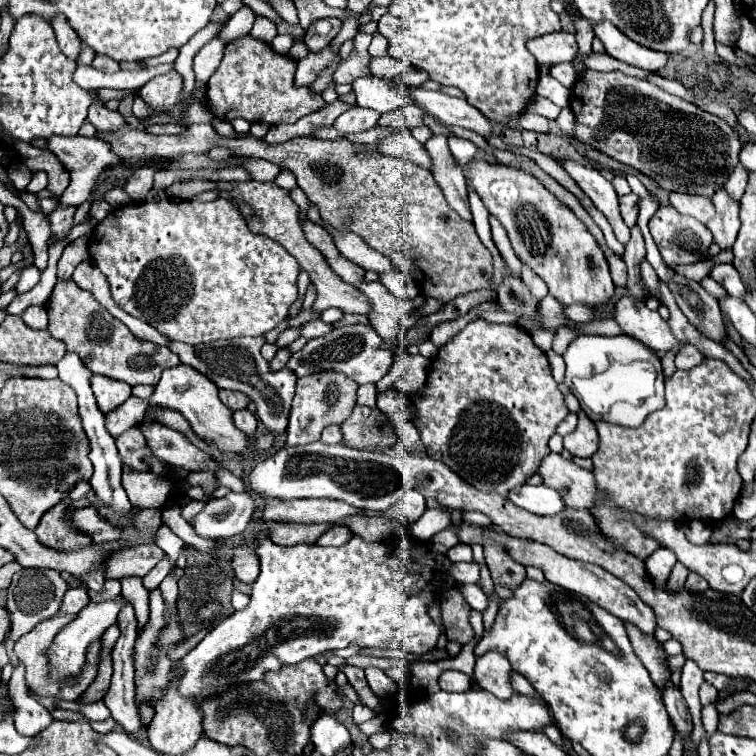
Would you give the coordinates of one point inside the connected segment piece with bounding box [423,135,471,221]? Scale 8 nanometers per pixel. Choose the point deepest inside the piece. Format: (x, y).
(448, 175)

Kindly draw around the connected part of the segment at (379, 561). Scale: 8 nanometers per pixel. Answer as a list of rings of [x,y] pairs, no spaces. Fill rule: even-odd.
[[[261,521],[253,523],[253,533],[257,539],[257,553],[261,555],[261,573],[253,583],[251,603],[223,619],[195,649],[175,663],[173,675],[179,667],[185,669],[181,677],[181,693],[185,697],[201,701],[203,695],[219,695],[235,683],[257,681],[267,671],[277,671],[285,663],[301,663],[307,657],[349,645],[407,651],[413,655],[423,655],[435,647],[441,631],[427,611],[429,603],[437,599],[437,587],[429,581],[427,567],[413,561],[407,553],[409,539],[415,543],[413,537],[397,535],[395,541],[385,539],[383,543],[365,543],[359,535],[355,535],[341,547],[281,547],[267,539]]]

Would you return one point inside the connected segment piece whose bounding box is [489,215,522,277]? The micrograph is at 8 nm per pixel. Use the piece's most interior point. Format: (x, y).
(500, 237)

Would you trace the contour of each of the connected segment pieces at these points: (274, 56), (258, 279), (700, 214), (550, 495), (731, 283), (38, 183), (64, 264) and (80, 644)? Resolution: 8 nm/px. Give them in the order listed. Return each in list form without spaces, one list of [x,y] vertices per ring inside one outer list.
[[[251,35],[239,37],[237,41],[227,43],[225,55],[217,71],[211,75],[205,99],[209,111],[217,119],[233,121],[237,117],[247,119],[249,123],[295,123],[297,119],[325,107],[325,101],[319,95],[311,95],[309,87],[293,87],[293,71],[297,63],[289,55],[279,55],[271,45],[253,39]]]
[[[141,201],[111,211],[89,237],[91,261],[111,285],[115,303],[171,341],[189,345],[233,337],[259,337],[281,323],[297,299],[297,259],[277,241],[253,233],[233,201]]]
[[[671,193],[669,203],[683,215],[691,215],[701,223],[707,223],[713,217],[713,203],[709,197],[701,195],[683,195],[683,193]]]
[[[521,485],[515,487],[513,491],[509,491],[509,501],[513,501],[517,507],[535,513],[535,515],[555,515],[557,511],[561,511],[565,507],[565,503],[561,503],[561,497],[557,495],[557,491],[551,491],[545,485]]]
[[[717,263],[717,265],[711,269],[709,277],[715,279],[719,285],[723,285],[729,295],[739,297],[739,299],[745,297],[745,291],[747,291],[747,289],[745,289],[741,277],[737,275],[737,269],[735,269],[731,263]]]
[[[39,171],[39,173],[35,173],[35,175],[33,175],[31,183],[27,185],[27,193],[37,195],[37,193],[39,193],[39,191],[43,191],[45,187],[47,187],[47,175],[45,175],[43,171]]]
[[[79,237],[73,243],[69,243],[57,263],[58,279],[68,279],[73,275],[75,267],[89,259],[89,249],[87,249],[87,237]]]
[[[123,597],[121,601],[101,601],[101,603],[89,603],[85,609],[79,611],[77,619],[73,623],[69,623],[69,627],[61,629],[57,639],[53,641],[53,655],[51,657],[51,663],[53,663],[53,679],[61,679],[61,675],[69,675],[73,671],[81,671],[81,663],[85,661],[85,651],[87,651],[87,645],[101,637],[105,633],[107,627],[111,627],[115,621],[117,621],[117,615],[121,611],[122,605],[129,601]]]

